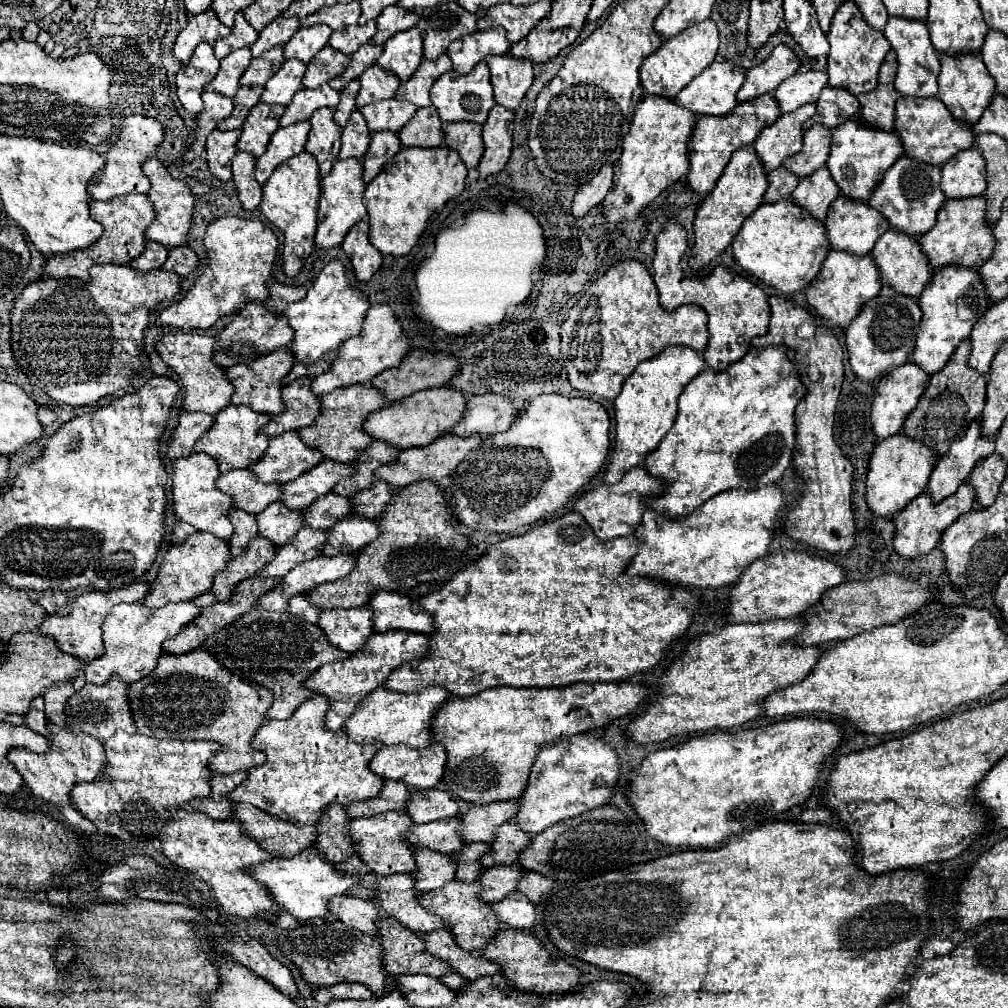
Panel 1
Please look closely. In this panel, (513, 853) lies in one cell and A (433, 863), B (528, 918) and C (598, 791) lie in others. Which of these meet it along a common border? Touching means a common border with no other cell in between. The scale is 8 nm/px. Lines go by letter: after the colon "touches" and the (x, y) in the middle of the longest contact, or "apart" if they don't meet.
A: apart
B: apart
C: touches (521, 828)

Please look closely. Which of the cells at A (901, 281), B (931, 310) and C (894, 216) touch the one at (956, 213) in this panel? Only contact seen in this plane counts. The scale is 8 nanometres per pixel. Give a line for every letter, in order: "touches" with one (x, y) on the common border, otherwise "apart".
A: touches (925, 253)
B: touches (957, 263)
C: touches (934, 222)

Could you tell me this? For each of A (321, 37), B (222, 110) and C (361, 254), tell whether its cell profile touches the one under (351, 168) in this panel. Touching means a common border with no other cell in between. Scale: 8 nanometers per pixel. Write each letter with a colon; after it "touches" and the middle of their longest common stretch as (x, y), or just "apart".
A: apart
B: apart
C: touches (350, 228)

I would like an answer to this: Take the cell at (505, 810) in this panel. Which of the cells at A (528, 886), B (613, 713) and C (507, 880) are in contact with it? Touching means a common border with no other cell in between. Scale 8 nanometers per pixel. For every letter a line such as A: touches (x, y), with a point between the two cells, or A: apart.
A: apart
B: touches (495, 801)
C: apart

